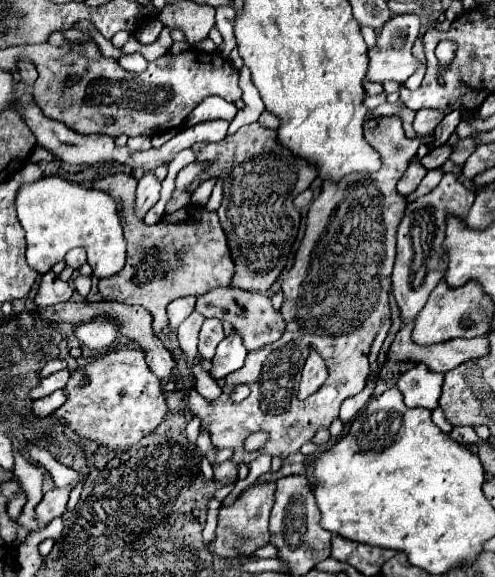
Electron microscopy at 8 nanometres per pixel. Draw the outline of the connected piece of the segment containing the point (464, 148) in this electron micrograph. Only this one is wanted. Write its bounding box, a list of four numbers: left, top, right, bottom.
[451,138,475,164]

